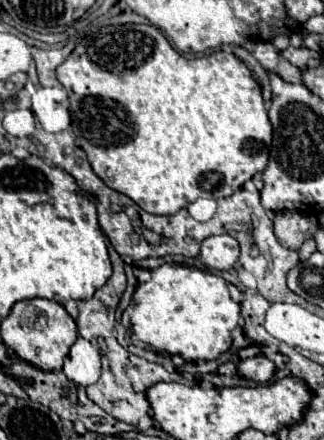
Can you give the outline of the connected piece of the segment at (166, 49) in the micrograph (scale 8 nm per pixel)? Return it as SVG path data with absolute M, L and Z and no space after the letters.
M116 25L116 27L102 27L96 35L86 37L76 45L72 55L56 69L58 81L64 85L70 97L70 111L72 111L72 133L76 137L76 145L82 147L88 155L88 161L96 175L104 179L104 183L124 195L128 195L134 203L138 203L144 211L154 215L174 215L188 203L208 197L208 199L222 199L238 191L248 179L256 173L262 173L268 163L268 153L272 145L272 125L268 119L268 111L264 107L262 91L252 71L230 51L216 51L206 57L186 59L182 57L162 35L160 29L154 25Z

